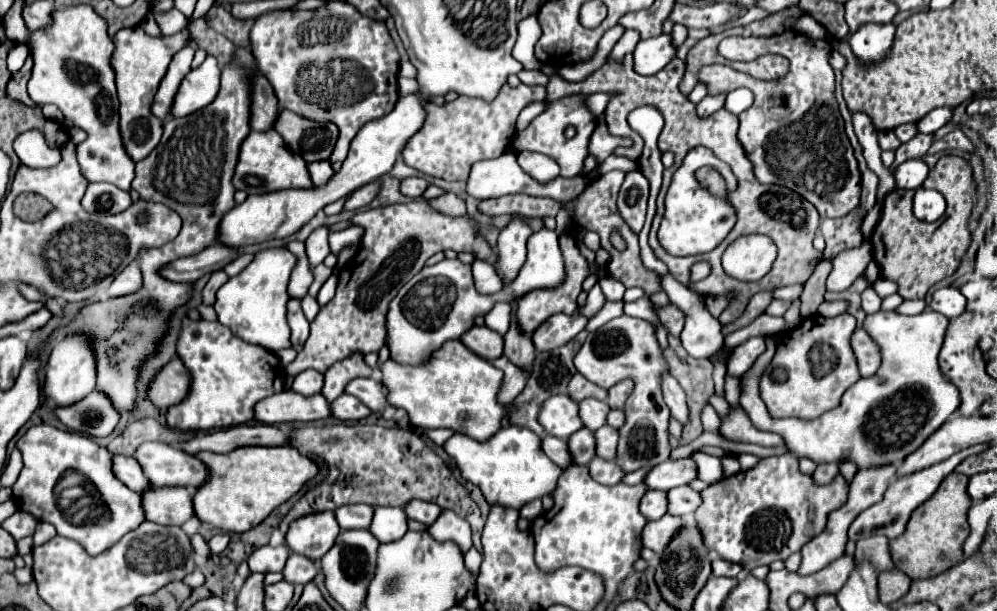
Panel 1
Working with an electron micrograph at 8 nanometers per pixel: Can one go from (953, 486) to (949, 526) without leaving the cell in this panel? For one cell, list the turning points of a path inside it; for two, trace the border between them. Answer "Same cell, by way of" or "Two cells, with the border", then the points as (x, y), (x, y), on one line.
Same cell, by way of (952, 506)

